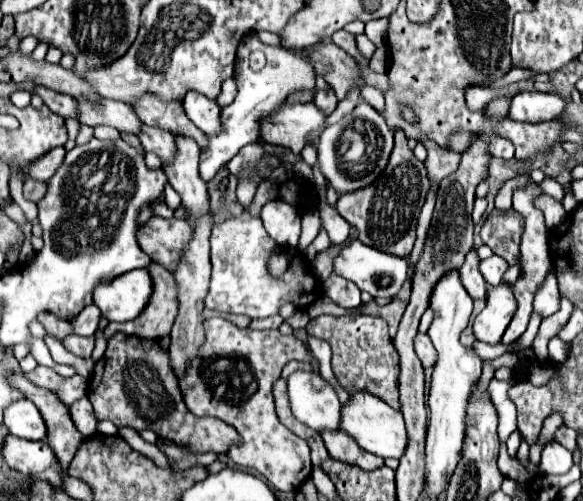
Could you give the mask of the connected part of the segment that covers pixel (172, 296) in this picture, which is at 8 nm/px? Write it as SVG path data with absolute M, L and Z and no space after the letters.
M154 261L146 269L148 269L148 273L152 277L152 285L154 285L148 305L134 321L110 323L104 331L107 341L116 333L136 335L136 337L144 337L144 339L160 339L170 333L172 323L178 313L176 283L172 281L172 273Z

